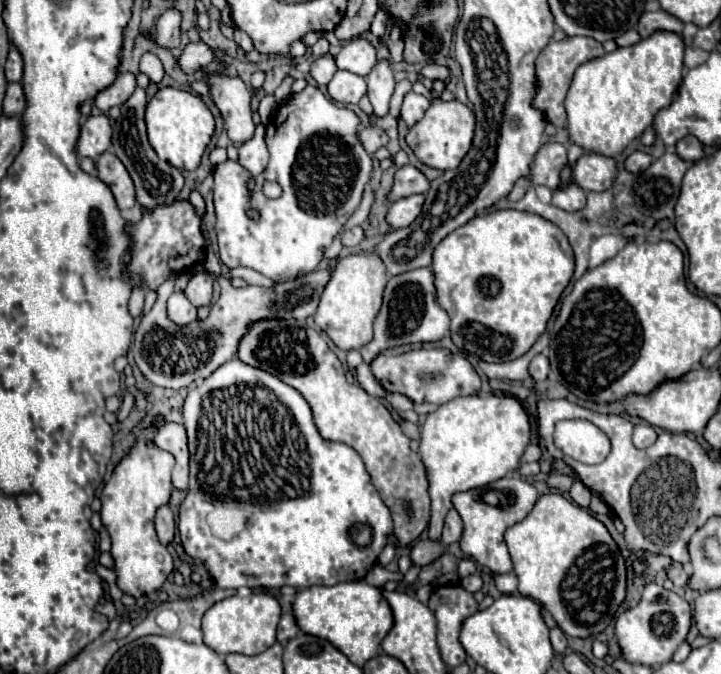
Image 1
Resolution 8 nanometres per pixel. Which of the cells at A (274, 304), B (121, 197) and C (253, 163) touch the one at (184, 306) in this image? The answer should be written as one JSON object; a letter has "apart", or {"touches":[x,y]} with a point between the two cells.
{"A":{"touches":[177,325]},"B":"apart","C":"apart"}

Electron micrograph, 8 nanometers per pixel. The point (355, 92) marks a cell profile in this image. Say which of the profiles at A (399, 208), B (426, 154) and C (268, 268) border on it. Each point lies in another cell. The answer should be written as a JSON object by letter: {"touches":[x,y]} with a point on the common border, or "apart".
{"A":"apart","B":"apart","C":{"touches":[336,101]}}

